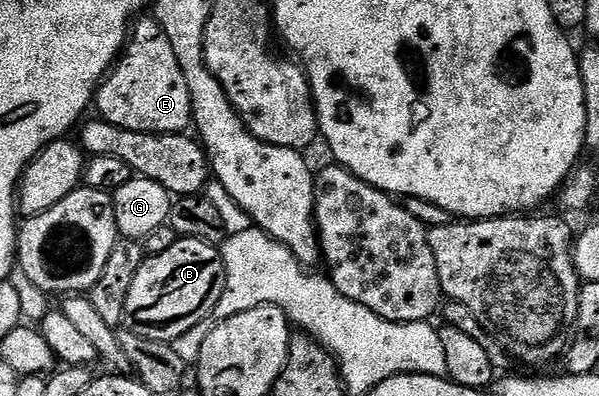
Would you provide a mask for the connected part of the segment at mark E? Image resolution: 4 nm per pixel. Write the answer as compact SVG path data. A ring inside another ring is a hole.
M153 17L143 18L134 20L127 46L123 48L115 66L99 84L93 107L94 110L99 110L96 111L98 118L105 123L112 123L114 127L146 135L177 135L186 132L193 123L189 85L185 85L185 73L181 65L177 65L177 53L173 53L173 45L169 45L169 37L165 37L161 25Z

